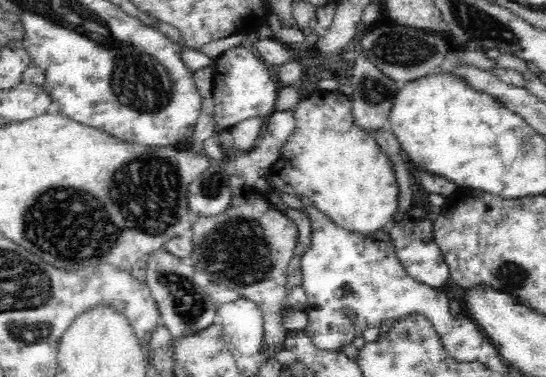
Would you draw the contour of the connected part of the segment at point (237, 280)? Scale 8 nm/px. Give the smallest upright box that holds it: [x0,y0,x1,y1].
[188,185,299,357]

